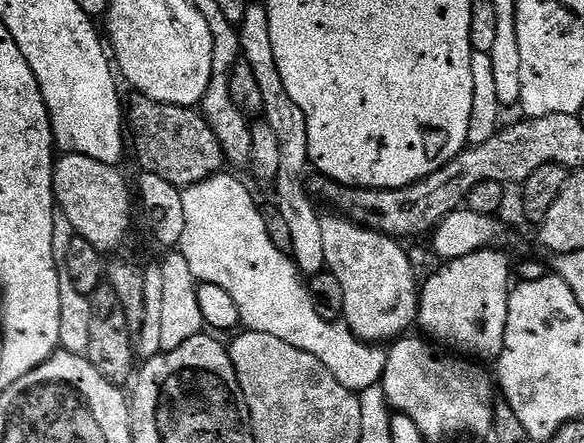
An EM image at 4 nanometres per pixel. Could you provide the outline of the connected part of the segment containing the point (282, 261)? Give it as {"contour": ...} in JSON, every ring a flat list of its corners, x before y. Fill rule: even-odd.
{"contour":[[223,176,210,177,182,190,185,233,181,251,189,259,196,282,225,287,237,303,244,330,277,335,277,339,309,351,351,392,360,394,380,384,388,350,362,341,346,324,336,323,317,311,294,260,269,239,260,206,255,206,250,191,237,178]]}

